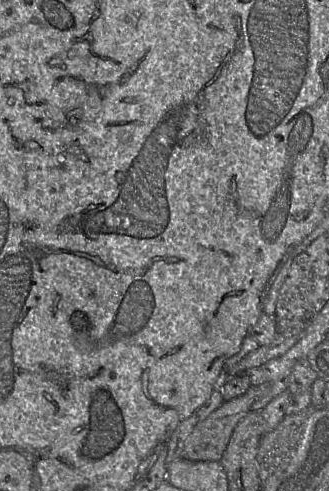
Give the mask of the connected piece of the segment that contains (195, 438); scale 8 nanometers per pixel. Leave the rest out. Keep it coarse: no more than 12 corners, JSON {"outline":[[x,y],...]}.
{"outline":[[271,383],[242,396],[198,421],[181,458],[220,461],[238,424]]}

